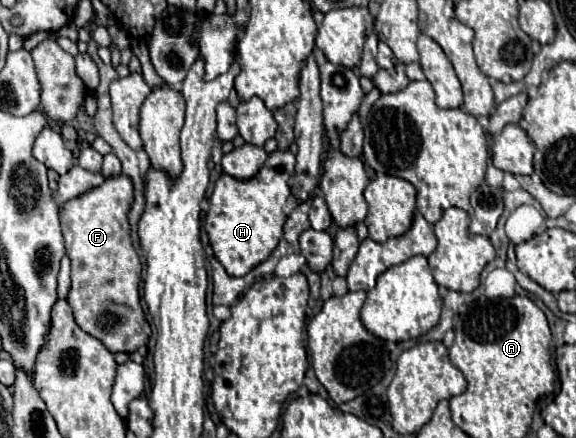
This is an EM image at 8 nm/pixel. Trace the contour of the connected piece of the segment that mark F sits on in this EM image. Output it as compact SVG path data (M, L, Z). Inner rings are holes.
M126 175L108 177L100 187L70 199L60 209L62 235L72 261L72 287L68 303L74 319L86 333L100 339L112 353L132 353L150 337L150 325L140 307L140 259L130 241L130 225L126 219L132 201L132 183ZM106 301L126 305L132 313L106 313Z

